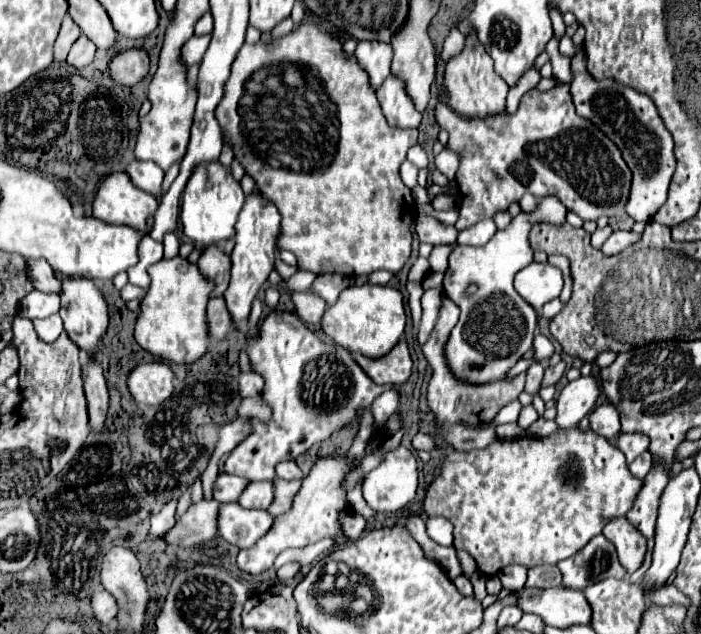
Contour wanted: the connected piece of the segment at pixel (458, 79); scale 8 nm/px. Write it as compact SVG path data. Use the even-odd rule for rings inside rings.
M473 29L465 35L463 51L457 57L451 57L447 61L445 87L449 91L449 105L459 115L485 117L491 113L499 113L505 107L505 97L507 97L509 85L493 71L493 61L491 61L491 57L487 57L487 49L483 47L483 43L479 43Z

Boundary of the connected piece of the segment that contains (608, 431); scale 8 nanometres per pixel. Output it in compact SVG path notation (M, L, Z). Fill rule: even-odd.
M603 401L601 405L597 405L591 413L589 413L589 421L591 421L591 429L605 437L605 439L611 439L615 435L619 435L619 429L621 429L621 423L619 423L619 413L617 409Z

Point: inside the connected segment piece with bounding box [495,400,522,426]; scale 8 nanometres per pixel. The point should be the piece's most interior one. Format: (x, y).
(510, 413)

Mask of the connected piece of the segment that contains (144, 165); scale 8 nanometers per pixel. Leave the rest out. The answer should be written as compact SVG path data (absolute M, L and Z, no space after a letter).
M135 159L125 167L125 173L135 187L139 187L155 197L161 193L161 181L163 181L165 173L155 163Z

